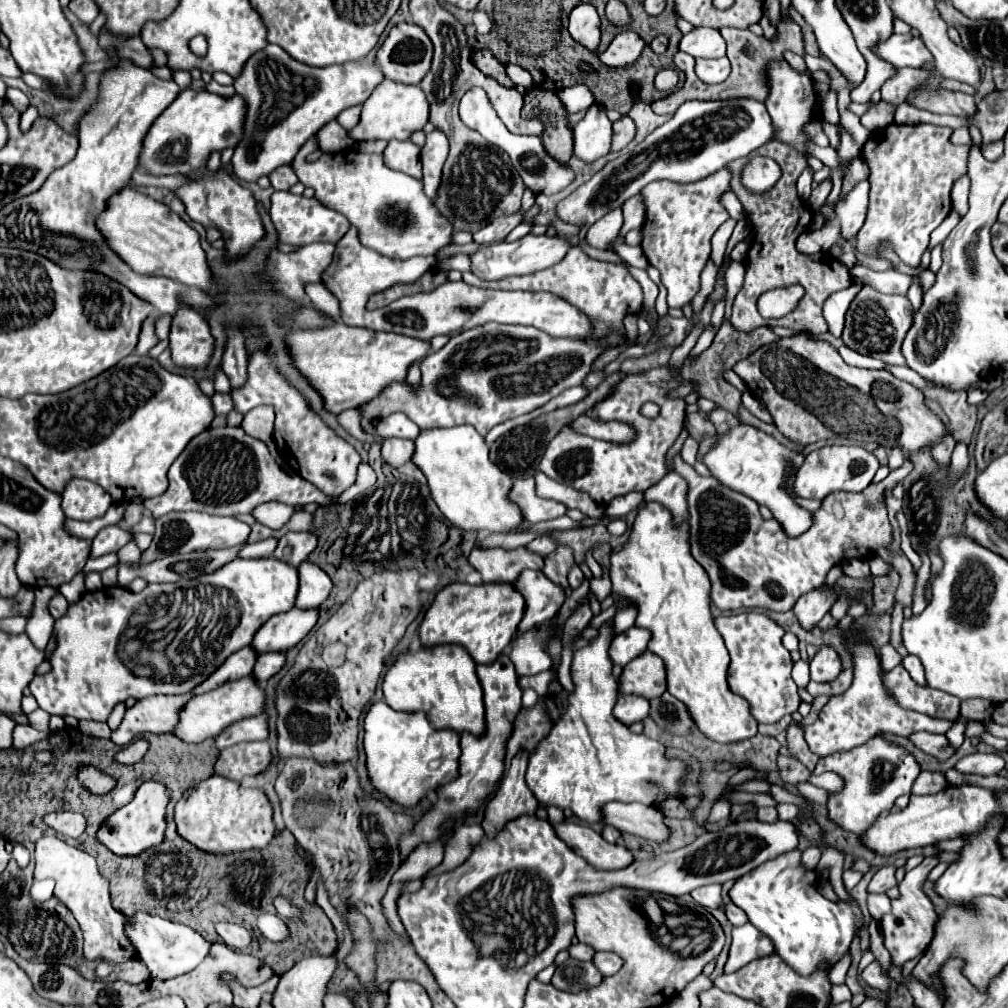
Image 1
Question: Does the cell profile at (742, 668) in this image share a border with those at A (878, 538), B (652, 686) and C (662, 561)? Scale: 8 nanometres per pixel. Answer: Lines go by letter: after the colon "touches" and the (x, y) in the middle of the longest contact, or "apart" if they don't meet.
A: touches (742, 610)
B: apart
C: touches (727, 672)

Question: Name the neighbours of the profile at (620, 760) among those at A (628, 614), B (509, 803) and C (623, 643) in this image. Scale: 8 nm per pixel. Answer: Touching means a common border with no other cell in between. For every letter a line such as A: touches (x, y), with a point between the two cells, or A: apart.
A: touches (612, 626)
B: touches (526, 783)
C: touches (608, 651)

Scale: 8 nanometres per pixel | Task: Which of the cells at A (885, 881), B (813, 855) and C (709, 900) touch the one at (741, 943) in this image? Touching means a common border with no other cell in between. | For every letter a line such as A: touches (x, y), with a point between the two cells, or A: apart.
A: apart
B: apart
C: apart

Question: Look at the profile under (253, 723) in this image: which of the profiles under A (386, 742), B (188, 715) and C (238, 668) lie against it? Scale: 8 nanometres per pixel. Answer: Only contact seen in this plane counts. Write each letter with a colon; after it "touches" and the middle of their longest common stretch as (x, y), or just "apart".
A: apart
B: touches (238, 721)
C: apart

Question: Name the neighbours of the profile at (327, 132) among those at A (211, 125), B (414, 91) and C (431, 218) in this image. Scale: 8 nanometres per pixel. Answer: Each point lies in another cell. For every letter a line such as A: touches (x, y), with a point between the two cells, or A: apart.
A: apart
B: touches (351, 136)
C: touches (339, 150)

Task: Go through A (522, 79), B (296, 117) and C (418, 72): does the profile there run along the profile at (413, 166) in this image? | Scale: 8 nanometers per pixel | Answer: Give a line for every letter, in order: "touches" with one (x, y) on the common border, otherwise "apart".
A: apart
B: apart
C: apart

